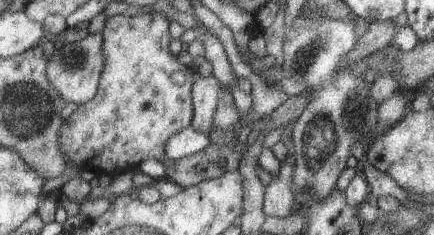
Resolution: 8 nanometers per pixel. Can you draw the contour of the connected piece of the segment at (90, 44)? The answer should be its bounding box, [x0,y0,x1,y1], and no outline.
[47,33,106,106]

